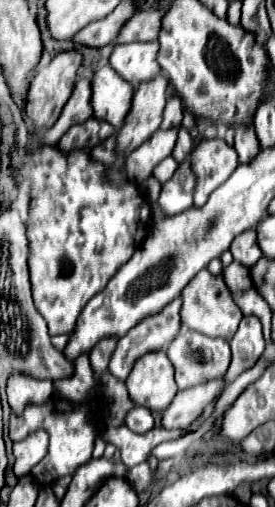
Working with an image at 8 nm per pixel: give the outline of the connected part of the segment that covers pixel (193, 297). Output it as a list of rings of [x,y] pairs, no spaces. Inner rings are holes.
[[[203,269],[183,289],[181,321],[189,329],[195,329],[195,331],[199,331],[199,333],[203,333],[207,337],[221,337],[225,341],[231,341],[233,335],[235,335],[235,331],[237,331],[237,325],[239,325],[241,317],[243,317],[243,313],[239,311],[239,307],[231,299],[231,291],[223,283],[223,277],[221,275],[213,275],[207,269]]]

